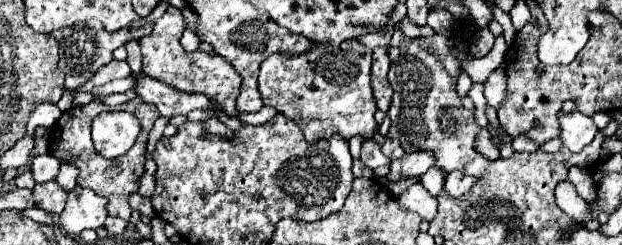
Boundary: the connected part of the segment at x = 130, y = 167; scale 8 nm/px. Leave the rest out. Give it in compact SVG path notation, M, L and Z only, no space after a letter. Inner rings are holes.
M133 98L121 106L115 106L115 110L127 110L127 112L133 112L139 122L141 122L141 134L137 136L137 142L133 144L133 148L123 154L121 158L113 158L113 160L107 160L103 156L97 154L97 150L93 148L93 140L91 140L91 125L93 118L101 114L101 112L110 110L105 106L103 102L99 100L93 100L89 104L84 106L73 107L69 112L63 112L61 118L55 122L55 126L51 128L51 134L49 134L49 152L61 160L61 162L69 162L73 166L79 168L79 176L77 176L77 184L79 186L85 186L85 188L91 188L93 192L97 192L99 196L107 198L107 212L109 216L119 216L123 218L125 222L129 222L131 218L131 206L127 202L129 194L131 192L137 192L137 186L139 186L139 178L145 170L145 150L147 150L147 138L149 138L149 132L155 124L155 120L159 118L157 114L157 108L155 106L149 106L145 102L141 102L141 98Z

